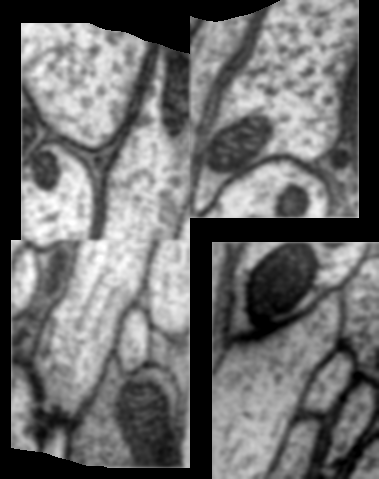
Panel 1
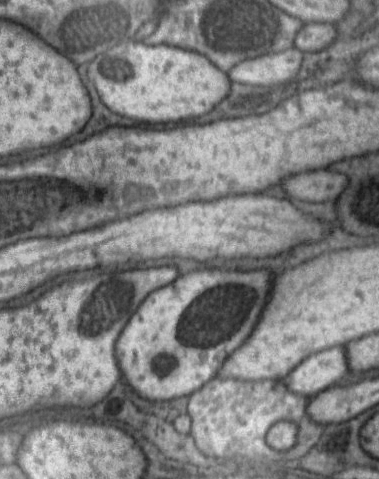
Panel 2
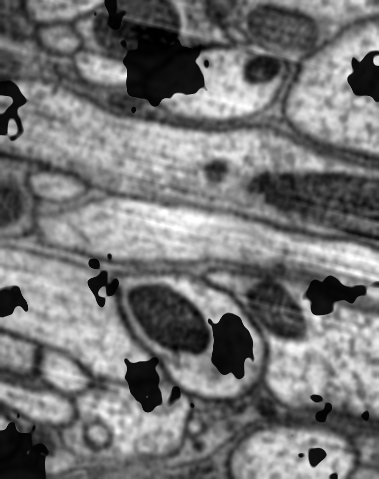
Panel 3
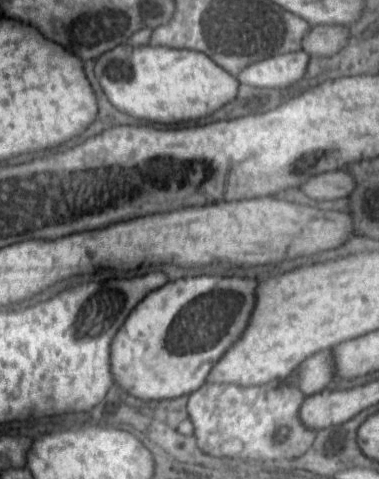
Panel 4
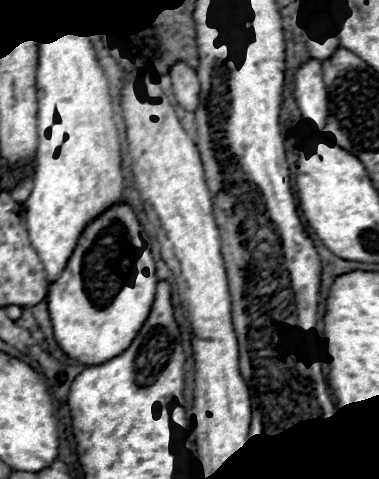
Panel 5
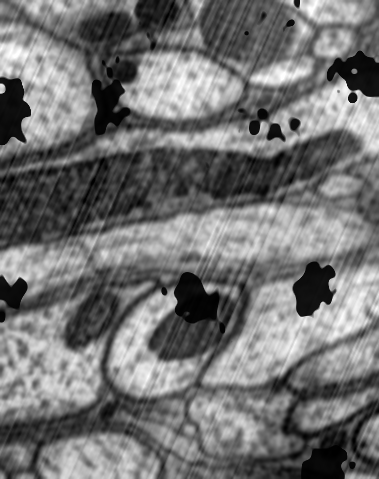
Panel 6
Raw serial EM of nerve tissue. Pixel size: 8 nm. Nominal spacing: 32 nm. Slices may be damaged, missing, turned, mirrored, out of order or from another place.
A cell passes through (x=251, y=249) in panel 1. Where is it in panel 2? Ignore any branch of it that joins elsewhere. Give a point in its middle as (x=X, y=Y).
(x=182, y=334)

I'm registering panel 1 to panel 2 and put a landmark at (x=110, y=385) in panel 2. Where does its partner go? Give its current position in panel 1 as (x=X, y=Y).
(x=320, y=152)

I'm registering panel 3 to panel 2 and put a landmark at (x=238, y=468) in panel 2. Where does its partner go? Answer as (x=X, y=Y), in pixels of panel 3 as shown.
(x=140, y=468)

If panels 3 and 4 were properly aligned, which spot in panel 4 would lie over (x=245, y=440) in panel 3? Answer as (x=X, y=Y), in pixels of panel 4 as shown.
(x=133, y=440)

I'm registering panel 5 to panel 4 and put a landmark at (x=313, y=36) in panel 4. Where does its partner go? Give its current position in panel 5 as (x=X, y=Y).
(x=332, y=50)

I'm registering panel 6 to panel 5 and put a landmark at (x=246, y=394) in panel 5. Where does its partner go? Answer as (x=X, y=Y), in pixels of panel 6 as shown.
(x=25, y=243)

